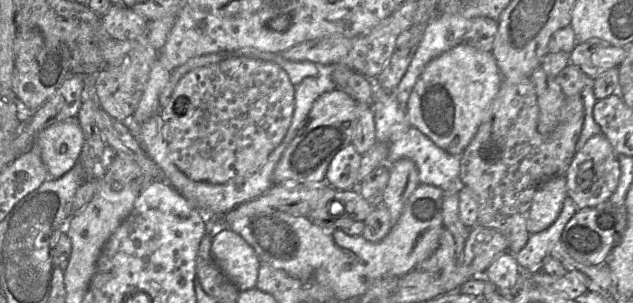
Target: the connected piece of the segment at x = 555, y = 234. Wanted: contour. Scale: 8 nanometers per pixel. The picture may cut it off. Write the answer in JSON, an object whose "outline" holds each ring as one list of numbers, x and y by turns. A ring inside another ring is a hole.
{"outline":[[566,196,556,220,545,230,529,234,525,246,516,254,517,264,528,272,542,270,541,262,549,254,551,247,559,241,568,221,577,211,573,200]]}

